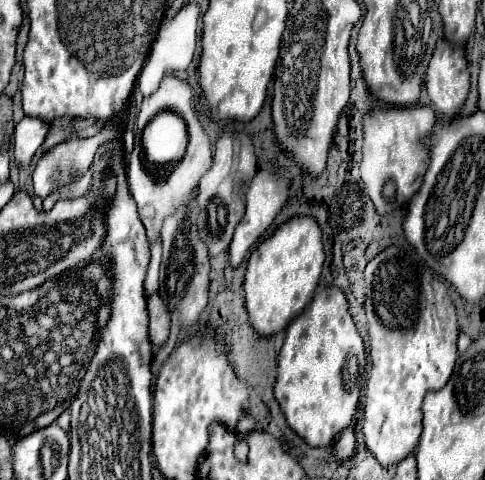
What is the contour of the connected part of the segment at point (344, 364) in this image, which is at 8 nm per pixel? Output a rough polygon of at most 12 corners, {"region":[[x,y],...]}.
{"region":[[328,286],[288,326],[274,396],[310,446],[354,420],[364,340]]}

